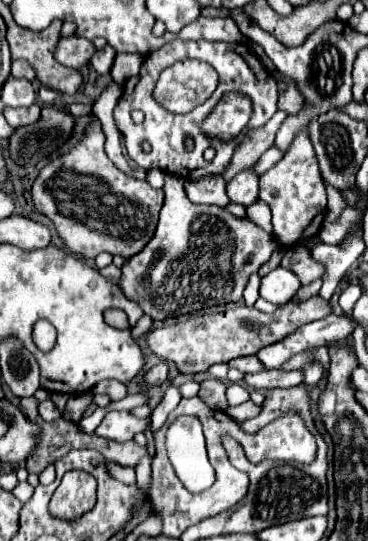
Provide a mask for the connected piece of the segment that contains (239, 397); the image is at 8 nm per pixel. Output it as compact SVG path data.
M231 383L229 387L227 387L227 401L229 401L229 405L241 405L241 403L245 403L245 401L249 401L249 391L245 389L245 387L241 387L239 383Z

